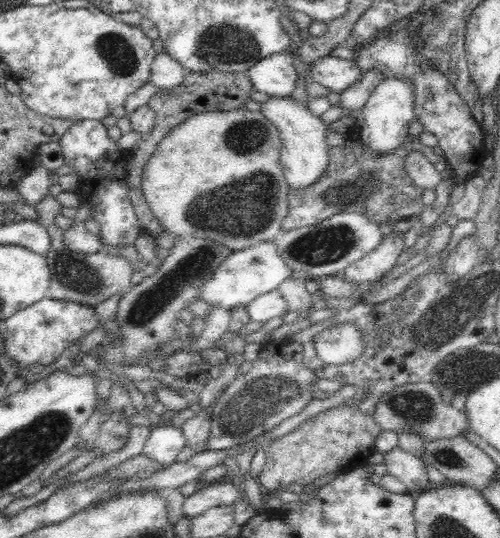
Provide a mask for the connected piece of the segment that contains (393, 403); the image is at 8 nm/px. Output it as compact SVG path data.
M427 379L415 384L393 387L375 398L375 401L375 411L372 415L375 423L383 431L413 432L426 442L437 438L461 436L463 431L470 427L465 411L458 412L451 403L445 403L440 390Z

